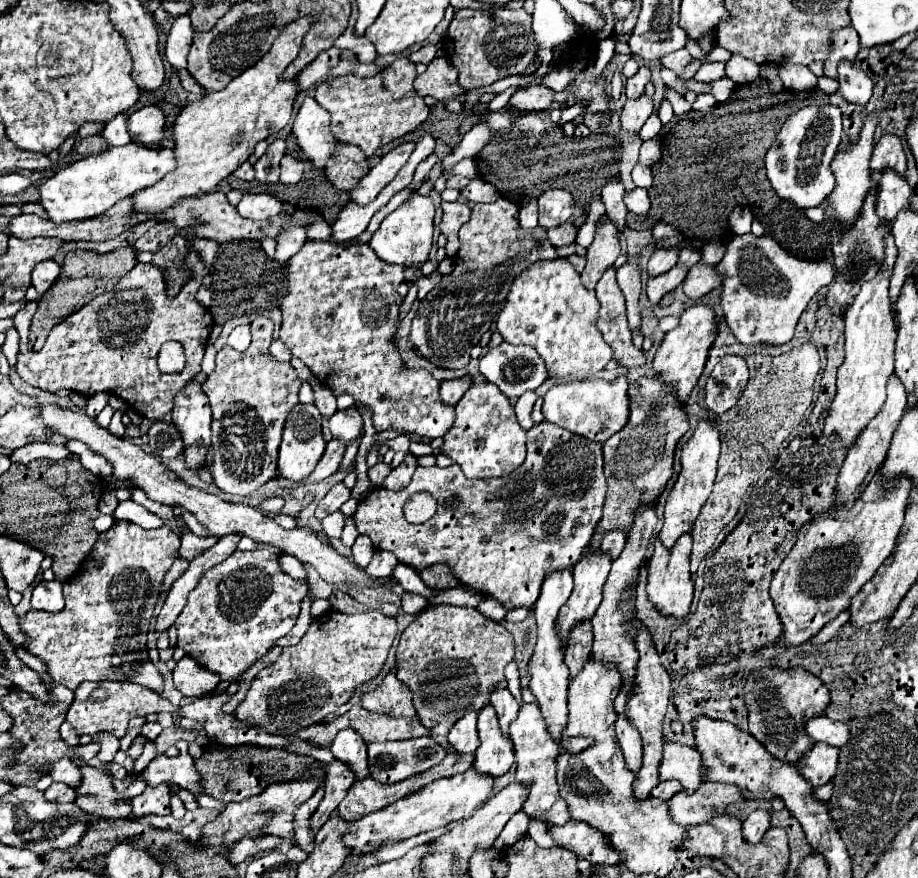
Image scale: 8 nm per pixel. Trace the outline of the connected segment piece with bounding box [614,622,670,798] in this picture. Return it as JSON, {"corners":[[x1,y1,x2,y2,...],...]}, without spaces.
{"corners":[[642,622,638,624,636,648,640,652,640,660,636,664,636,676,630,684,626,684,626,682,622,684,622,690,618,692,616,702,614,702,614,710,618,716,628,718,628,722,632,726,636,726,636,730,640,732,640,738,644,744,644,764,636,776,634,794,636,794,636,798,646,798,646,796,650,796,650,790,660,782,658,780,658,764,662,758,662,742,664,742,662,718,666,714,666,706,668,706,668,698,670,698,670,676,668,676,666,668,660,664,660,656,654,648,652,632]]}

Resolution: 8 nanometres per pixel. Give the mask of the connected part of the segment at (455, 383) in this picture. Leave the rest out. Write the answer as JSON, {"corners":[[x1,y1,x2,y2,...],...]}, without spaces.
{"corners":[[468,376,458,378,458,380,444,380,440,384,440,398,442,398,442,402,448,404,448,406,454,406,464,396,464,392,470,388,470,384,472,384,472,380]]}

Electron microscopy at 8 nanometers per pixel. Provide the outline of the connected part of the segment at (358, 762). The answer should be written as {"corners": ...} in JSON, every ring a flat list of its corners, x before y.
{"corners":[[340,730,340,734,336,734,330,750,338,760,346,762,356,772,356,778,368,776,366,742,360,738,360,734,356,734,356,730]]}

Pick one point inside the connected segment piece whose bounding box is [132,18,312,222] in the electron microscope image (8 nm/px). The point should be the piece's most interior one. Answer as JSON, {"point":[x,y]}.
{"point":[212,137]}

